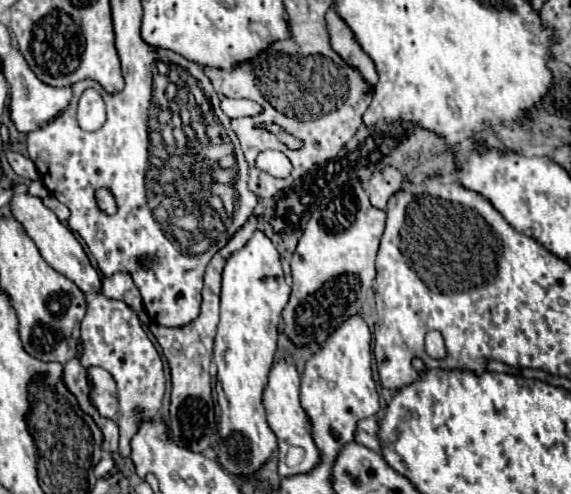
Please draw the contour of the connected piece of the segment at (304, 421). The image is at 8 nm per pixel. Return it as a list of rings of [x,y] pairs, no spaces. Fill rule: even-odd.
[[[280,360],[280,362],[272,364],[272,368],[268,372],[268,382],[266,382],[266,388],[262,394],[262,404],[266,410],[268,424],[278,438],[278,452],[280,452],[278,472],[280,472],[280,476],[296,476],[296,474],[306,474],[306,472],[314,470],[322,462],[322,452],[318,452],[318,446],[314,444],[310,418],[306,416],[306,410],[300,404],[300,376],[292,362]],[[290,448],[302,448],[302,458],[296,466],[288,466],[288,462],[286,462]]]

